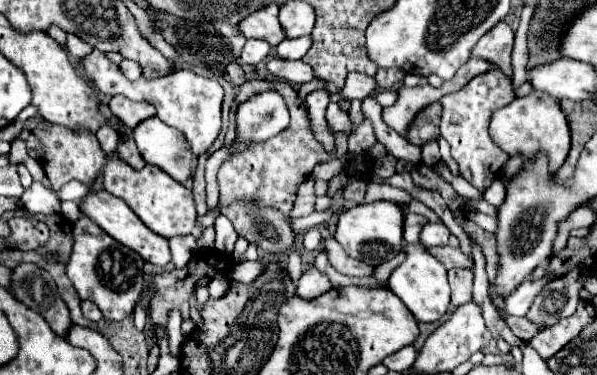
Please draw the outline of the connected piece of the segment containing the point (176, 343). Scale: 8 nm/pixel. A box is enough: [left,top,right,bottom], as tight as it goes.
[168,311,184,357]

